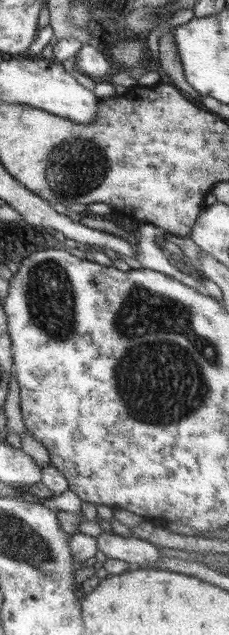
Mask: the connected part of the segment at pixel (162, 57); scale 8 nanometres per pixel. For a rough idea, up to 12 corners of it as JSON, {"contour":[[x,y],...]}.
{"contour":[[174,28],[159,37],[159,63],[187,99],[200,99],[185,79]]}

